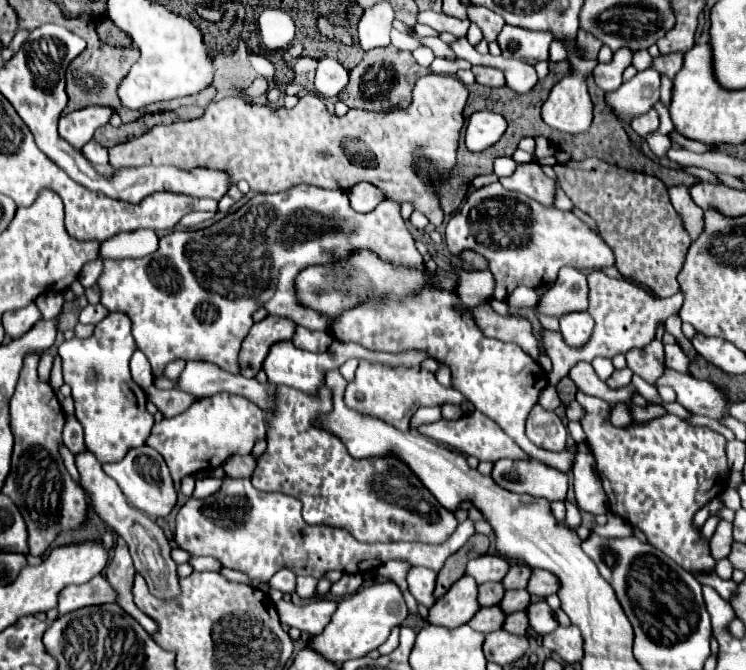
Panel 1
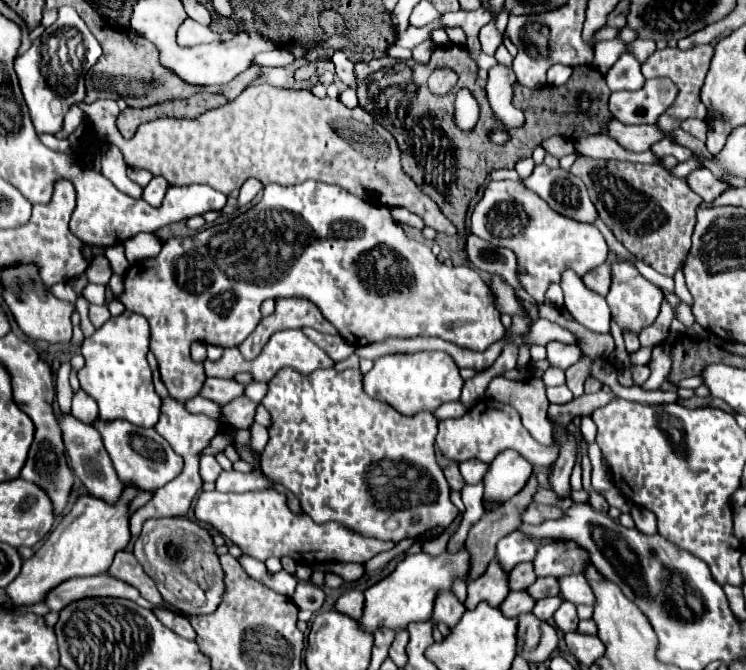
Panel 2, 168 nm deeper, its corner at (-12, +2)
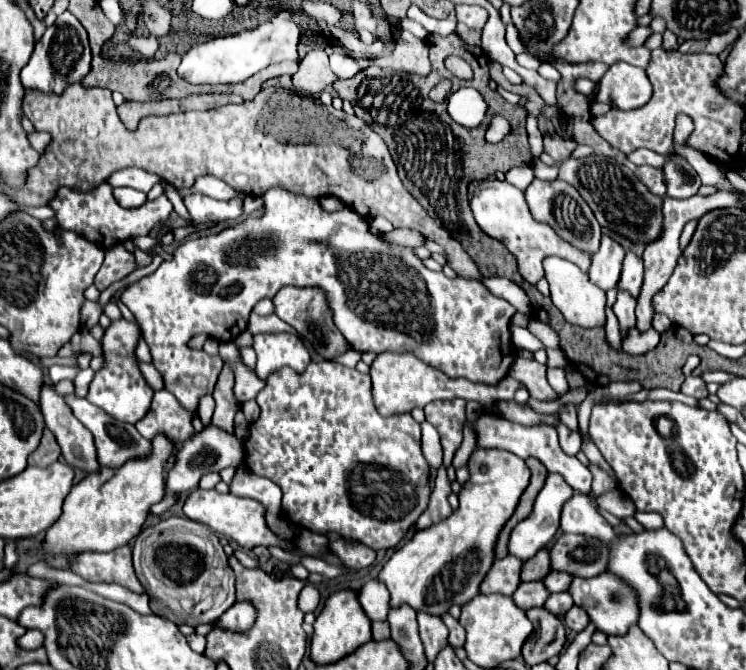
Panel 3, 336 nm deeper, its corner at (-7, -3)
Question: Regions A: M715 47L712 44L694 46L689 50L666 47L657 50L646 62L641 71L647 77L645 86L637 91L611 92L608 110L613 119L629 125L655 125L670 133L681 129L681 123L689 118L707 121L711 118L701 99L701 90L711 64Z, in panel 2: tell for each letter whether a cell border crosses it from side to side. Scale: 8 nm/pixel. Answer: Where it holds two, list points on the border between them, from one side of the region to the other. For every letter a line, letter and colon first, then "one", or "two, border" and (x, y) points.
A: two, border (647, 79), (666, 76), (676, 88), (675, 98), (657, 118), (655, 124)

